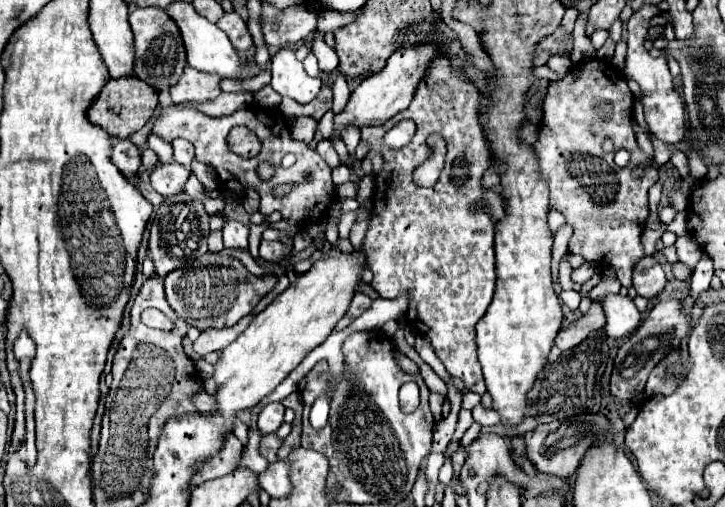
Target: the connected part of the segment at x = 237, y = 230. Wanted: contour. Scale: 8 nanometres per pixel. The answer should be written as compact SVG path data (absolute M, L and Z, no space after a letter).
M227 220L223 226L223 240L225 248L243 248L247 250L247 238L249 228L245 224L239 224L237 220Z

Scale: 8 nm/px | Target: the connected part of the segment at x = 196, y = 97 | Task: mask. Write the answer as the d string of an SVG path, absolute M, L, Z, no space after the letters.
M187 66L183 76L179 78L179 82L175 86L171 86L171 100L175 104L183 104L183 102L209 102L215 100L221 94L219 88L219 80L217 78L209 78L207 74L197 72L195 68Z

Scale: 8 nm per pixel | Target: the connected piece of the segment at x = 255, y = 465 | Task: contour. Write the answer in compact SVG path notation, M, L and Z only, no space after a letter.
M251 422L251 430L249 430L249 442L243 450L243 458L239 462L239 466L245 466L257 474L261 474L263 470L269 468L269 462L265 458L261 458L261 454L257 454L257 438L259 438L259 430L255 428L255 422Z

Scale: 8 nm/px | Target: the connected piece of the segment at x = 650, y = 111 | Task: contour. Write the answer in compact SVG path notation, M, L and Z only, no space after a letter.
M643 4L637 12L633 12L631 20L627 22L627 58L625 58L625 78L635 80L643 90L643 106L645 106L645 120L649 124L651 134L655 134L663 142L679 142L685 136L685 110L683 100L677 94L667 60L665 58L651 58L643 46L645 34L649 30L649 20L659 14L657 6Z

